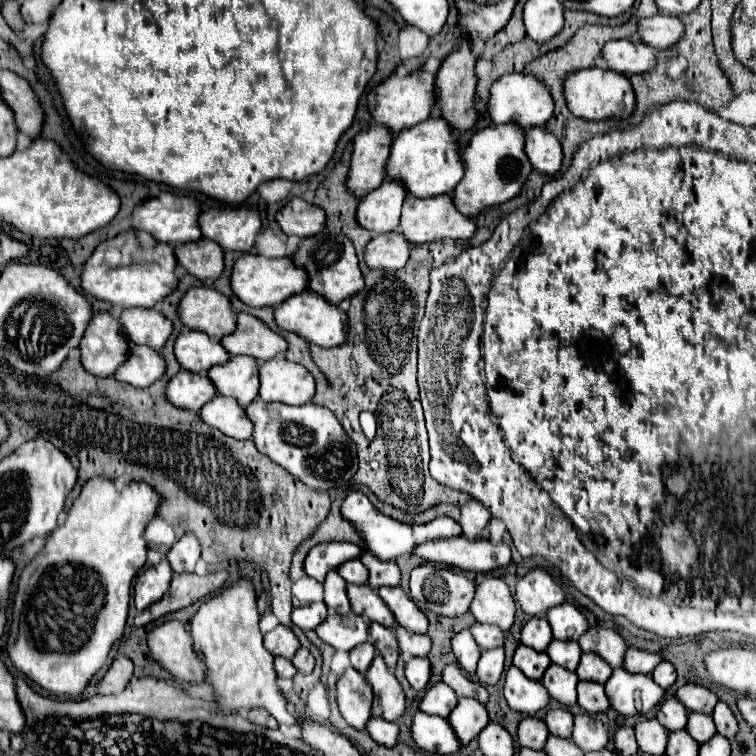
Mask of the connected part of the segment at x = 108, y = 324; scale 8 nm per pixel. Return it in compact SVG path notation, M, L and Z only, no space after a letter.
M110 310L92 316L80 342L82 364L94 376L110 376L128 358L130 344L120 336L120 324Z

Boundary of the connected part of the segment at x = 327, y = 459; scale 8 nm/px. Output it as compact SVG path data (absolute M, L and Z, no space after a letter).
M252 402L246 414L254 422L254 442L260 452L270 456L276 464L284 466L290 474L316 490L348 486L358 470L356 446L340 446L348 442L348 436L336 416L318 404L262 404Z

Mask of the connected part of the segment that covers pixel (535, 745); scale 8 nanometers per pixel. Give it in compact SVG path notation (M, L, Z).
M526 718L518 726L520 746L528 746L532 750L542 750L544 740L548 740L548 736L550 736L548 726L538 718Z

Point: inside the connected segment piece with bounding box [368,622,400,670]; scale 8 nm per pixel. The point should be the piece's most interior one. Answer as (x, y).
(383, 638)

